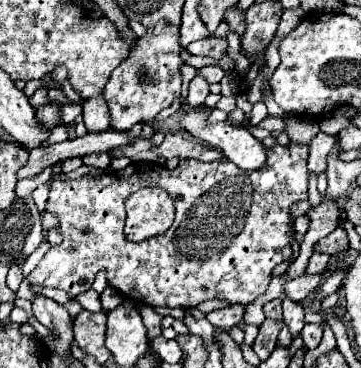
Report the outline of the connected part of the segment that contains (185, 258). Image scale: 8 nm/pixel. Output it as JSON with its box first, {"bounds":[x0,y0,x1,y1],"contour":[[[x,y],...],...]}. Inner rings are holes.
{"bounds":[27,142,309,308],"contour":[[[291,142],[289,146],[279,146],[275,144],[273,148],[267,150],[267,164],[255,172],[245,172],[245,170],[239,170],[233,162],[229,160],[215,160],[215,162],[199,162],[199,160],[181,160],[179,166],[175,170],[169,170],[161,164],[147,164],[147,162],[131,162],[127,168],[123,170],[117,170],[117,172],[107,172],[107,174],[101,174],[101,176],[81,176],[81,178],[67,178],[67,180],[53,180],[51,184],[51,192],[49,192],[49,200],[47,200],[47,212],[53,212],[59,222],[61,222],[61,236],[63,236],[63,242],[59,246],[53,246],[49,248],[49,252],[43,256],[43,260],[37,264],[37,268],[27,276],[27,280],[31,284],[37,284],[37,286],[49,286],[49,288],[61,288],[65,292],[69,292],[71,296],[77,296],[81,292],[87,292],[97,276],[99,270],[103,270],[107,274],[107,282],[109,286],[113,286],[119,294],[123,296],[129,296],[137,302],[145,302],[149,306],[163,306],[163,308],[195,308],[199,306],[201,302],[205,300],[213,300],[213,298],[219,298],[219,300],[227,300],[229,304],[249,304],[253,302],[255,298],[259,298],[267,286],[269,286],[269,280],[271,280],[271,272],[277,264],[281,264],[283,260],[291,258],[291,234],[289,234],[289,224],[291,224],[291,218],[289,218],[289,208],[293,202],[297,200],[305,200],[307,198],[307,184],[309,184],[309,172],[307,172],[307,154],[309,154],[309,146],[305,144],[297,144],[297,142]],[[145,186],[159,186],[163,188],[175,202],[175,222],[173,226],[165,232],[165,234],[159,234],[159,236],[153,236],[151,240],[145,240],[145,242],[127,242],[125,234],[123,234],[123,226],[125,226],[125,220],[123,220],[123,202],[127,200],[127,196],[131,192],[137,192],[139,188],[145,188]]]}

